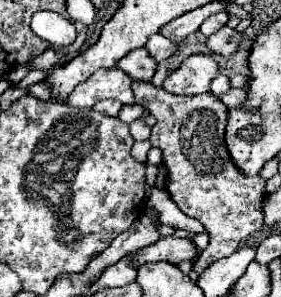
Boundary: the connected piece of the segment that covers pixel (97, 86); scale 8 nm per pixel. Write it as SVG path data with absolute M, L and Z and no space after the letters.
M120 68L98 70L86 82L78 84L72 90L72 94L66 98L66 104L76 108L92 108L96 102L106 98L120 100L122 104L134 104L134 94L130 84L132 78Z

